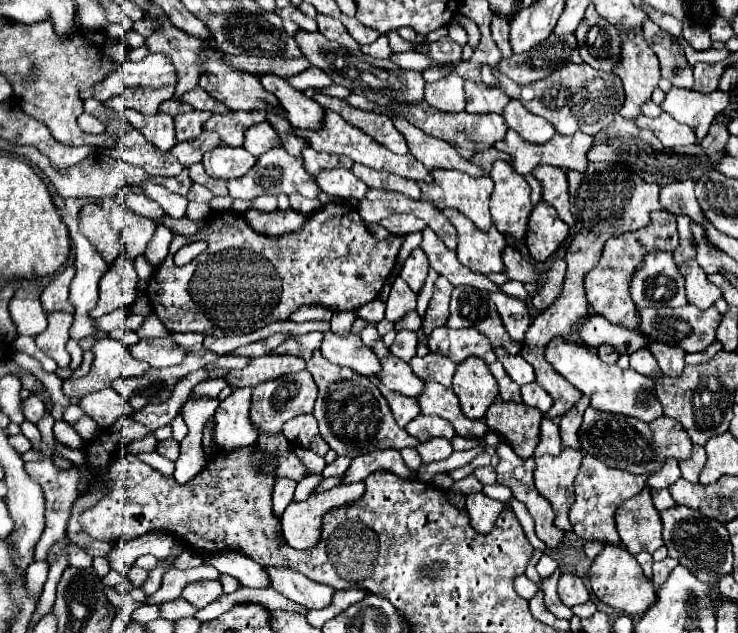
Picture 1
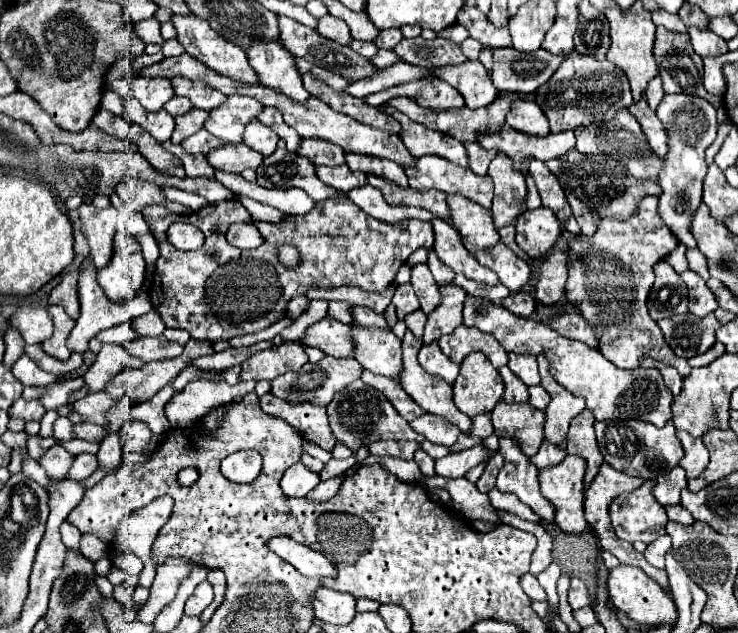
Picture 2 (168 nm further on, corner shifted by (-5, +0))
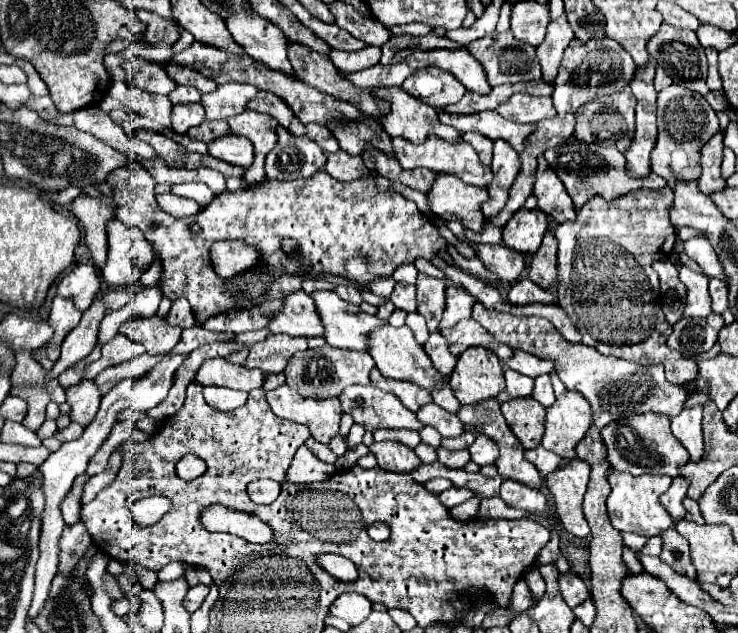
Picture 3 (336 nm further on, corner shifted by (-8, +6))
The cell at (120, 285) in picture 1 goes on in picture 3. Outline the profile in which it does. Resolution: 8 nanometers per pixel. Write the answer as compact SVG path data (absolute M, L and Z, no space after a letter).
M120 220L108 224L108 262L100 270L108 286L136 284L152 262L152 244L138 228L128 228Z

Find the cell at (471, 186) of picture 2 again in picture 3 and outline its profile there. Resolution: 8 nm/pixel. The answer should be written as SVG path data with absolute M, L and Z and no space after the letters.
M430 136L426 142L422 144L410 144L408 140L404 138L392 138L392 144L394 144L394 150L396 150L396 158L400 162L402 168L406 170L414 170L414 168L430 168L434 172L442 172L442 174L452 174L452 176L458 176L460 180L464 180L466 184L474 184L474 186L480 186L480 188L486 188L492 180L492 170L486 168L480 160L478 160L478 154L466 144L466 142L460 142L460 144L448 144L444 142L442 138L436 138L436 136Z

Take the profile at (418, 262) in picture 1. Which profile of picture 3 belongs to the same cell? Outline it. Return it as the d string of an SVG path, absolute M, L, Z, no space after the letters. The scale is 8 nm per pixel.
M424 272L418 274L418 280L416 280L418 312L426 318L430 332L438 330L438 322L444 310L444 290L446 290L444 280L430 278Z

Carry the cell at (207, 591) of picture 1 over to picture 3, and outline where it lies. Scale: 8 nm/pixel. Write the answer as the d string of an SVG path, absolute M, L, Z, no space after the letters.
M192 586L190 590L188 590L188 594L184 596L184 608L192 614L192 612L196 612L198 608L200 608L200 604L204 602L204 598L208 596L208 586Z

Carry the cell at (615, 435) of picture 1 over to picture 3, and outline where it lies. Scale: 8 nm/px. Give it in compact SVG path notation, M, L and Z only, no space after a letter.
M640 414L634 418L616 420L600 430L604 444L608 448L606 460L614 470L630 472L634 476L640 474L666 474L666 476L678 476L678 470L688 462L688 452L684 452L684 446L680 440L676 440L668 428L668 416L660 414Z

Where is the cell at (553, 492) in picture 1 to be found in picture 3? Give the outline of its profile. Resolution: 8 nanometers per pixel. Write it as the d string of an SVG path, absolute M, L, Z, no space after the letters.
M572 458L560 466L552 476L546 476L546 488L556 502L556 516L564 530L574 536L590 534L588 522L582 514L582 498L590 478L590 468L584 460Z

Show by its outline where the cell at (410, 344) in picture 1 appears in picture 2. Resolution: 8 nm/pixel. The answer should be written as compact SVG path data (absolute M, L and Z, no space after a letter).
M409 330L405 332L403 336L403 370L397 378L397 382L401 384L401 388L419 404L423 406L425 412L429 414L437 414L437 416L445 416L449 418L449 422L453 422L461 432L469 432L471 428L471 418L465 416L455 404L453 404L453 392L451 392L451 384L447 384L443 378L439 376L433 376L433 374L427 374L419 362L417 362L417 354L419 354L419 348L423 346L423 340L421 338L413 338L413 334L409 334Z

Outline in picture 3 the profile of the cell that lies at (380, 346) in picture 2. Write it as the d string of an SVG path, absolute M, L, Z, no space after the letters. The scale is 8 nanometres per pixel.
M314 292L316 308L326 326L326 342L334 348L368 352L368 332L388 324L378 316L362 312L356 304L342 300L336 292Z

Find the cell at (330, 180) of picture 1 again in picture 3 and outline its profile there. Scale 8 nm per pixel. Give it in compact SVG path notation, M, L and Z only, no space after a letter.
M338 150L336 154L328 154L324 170L340 182L370 178L370 170L364 166L362 158L360 156L348 156L344 150Z

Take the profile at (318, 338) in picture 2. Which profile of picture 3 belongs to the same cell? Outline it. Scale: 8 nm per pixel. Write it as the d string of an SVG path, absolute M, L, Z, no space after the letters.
M304 290L284 298L284 308L276 314L268 328L274 334L282 332L306 338L324 336L324 324L320 324L320 316L316 316L316 304L312 304L312 298Z

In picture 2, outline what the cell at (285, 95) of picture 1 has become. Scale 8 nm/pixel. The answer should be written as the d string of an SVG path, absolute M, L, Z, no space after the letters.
M255 40L245 52L263 86L281 90L297 102L303 102L309 96L309 92L303 88L293 54L289 54L279 42Z

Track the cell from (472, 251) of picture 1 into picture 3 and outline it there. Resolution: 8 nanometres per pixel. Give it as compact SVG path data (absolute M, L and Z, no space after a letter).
M438 174L432 190L428 192L428 202L434 214L444 220L458 220L476 234L480 234L486 224L486 218L480 212L480 204L486 200L488 192L484 188L464 184L452 174Z

